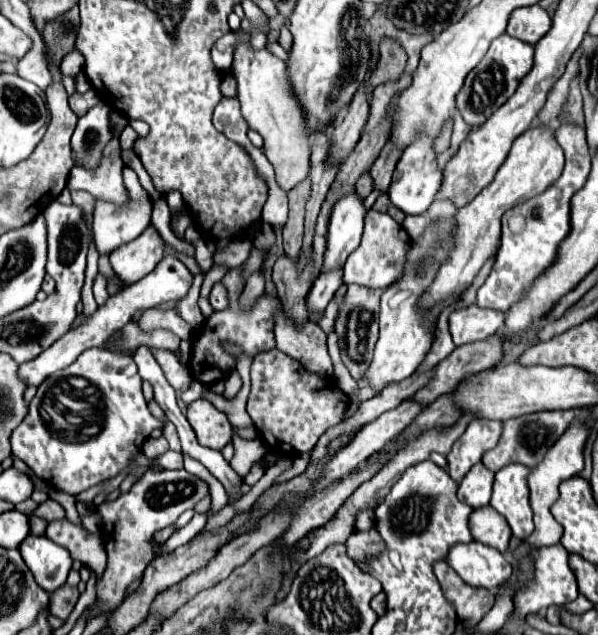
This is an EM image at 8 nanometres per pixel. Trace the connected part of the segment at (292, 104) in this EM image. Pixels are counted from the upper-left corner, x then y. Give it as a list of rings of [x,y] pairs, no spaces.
[[[241,40],[233,54],[233,76],[237,80],[237,98],[249,128],[257,130],[265,140],[265,156],[275,168],[277,184],[283,190],[291,190],[309,172],[309,130],[307,118],[301,112],[301,104],[293,96],[287,80],[287,62],[271,54],[267,48],[255,50],[249,40]]]

